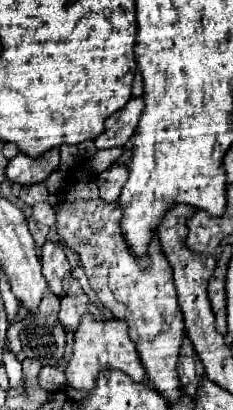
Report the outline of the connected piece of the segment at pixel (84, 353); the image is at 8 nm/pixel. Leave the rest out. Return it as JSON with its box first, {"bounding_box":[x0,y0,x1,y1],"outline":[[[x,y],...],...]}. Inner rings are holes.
{"bounding_box":[67,314,145,392],"outline":[[[85,314],[77,332],[75,332],[75,346],[73,346],[73,356],[67,364],[67,386],[81,390],[81,392],[91,392],[95,388],[97,376],[101,370],[121,370],[127,376],[131,376],[135,382],[145,380],[145,368],[139,364],[139,354],[135,350],[133,340],[127,334],[127,324],[123,320],[95,320],[91,314]]]}

